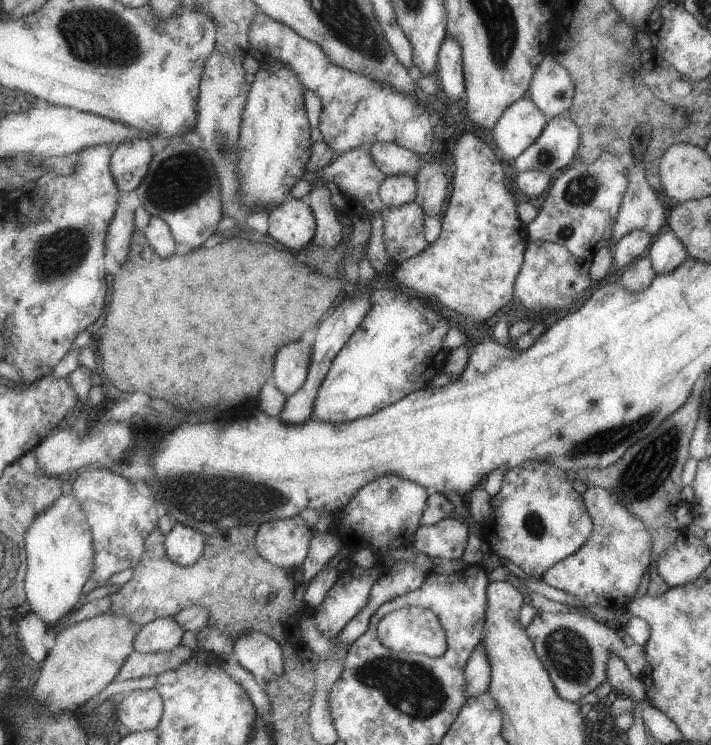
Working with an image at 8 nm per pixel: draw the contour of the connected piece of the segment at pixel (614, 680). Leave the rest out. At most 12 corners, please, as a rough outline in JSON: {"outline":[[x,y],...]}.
{"outline":[[612,653],[606,680],[617,695],[647,698],[646,684]]}

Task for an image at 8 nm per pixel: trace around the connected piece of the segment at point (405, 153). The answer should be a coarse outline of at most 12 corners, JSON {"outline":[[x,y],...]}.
{"outline":[[377,141],[368,148],[387,175],[418,175],[424,161],[399,144]]}

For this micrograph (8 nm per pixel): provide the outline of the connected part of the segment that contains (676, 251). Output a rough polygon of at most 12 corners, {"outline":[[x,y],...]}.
{"outline":[[670,230],[656,235],[648,257],[654,273],[673,272],[688,252]]}

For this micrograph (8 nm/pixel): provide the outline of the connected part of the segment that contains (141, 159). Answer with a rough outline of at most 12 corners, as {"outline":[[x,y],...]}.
{"outline":[[136,139],[113,149],[119,190],[137,190],[149,174],[153,148]]}

